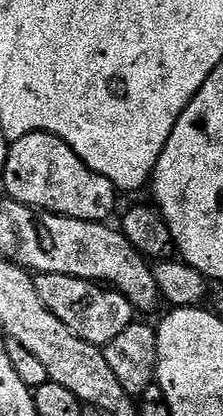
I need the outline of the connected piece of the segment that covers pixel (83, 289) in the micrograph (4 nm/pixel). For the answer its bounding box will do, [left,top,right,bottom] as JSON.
[35,273,134,348]

